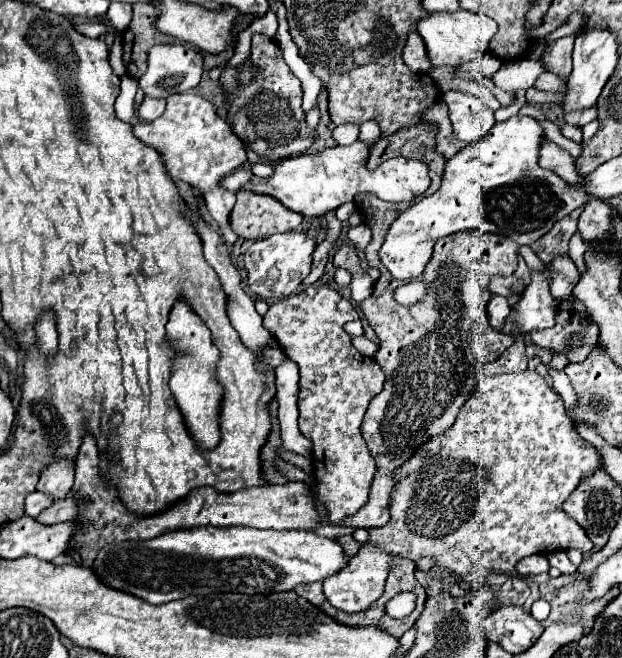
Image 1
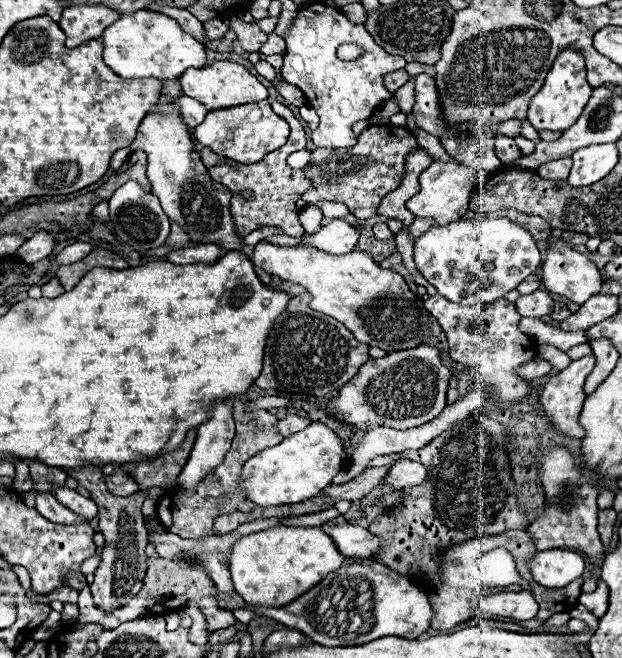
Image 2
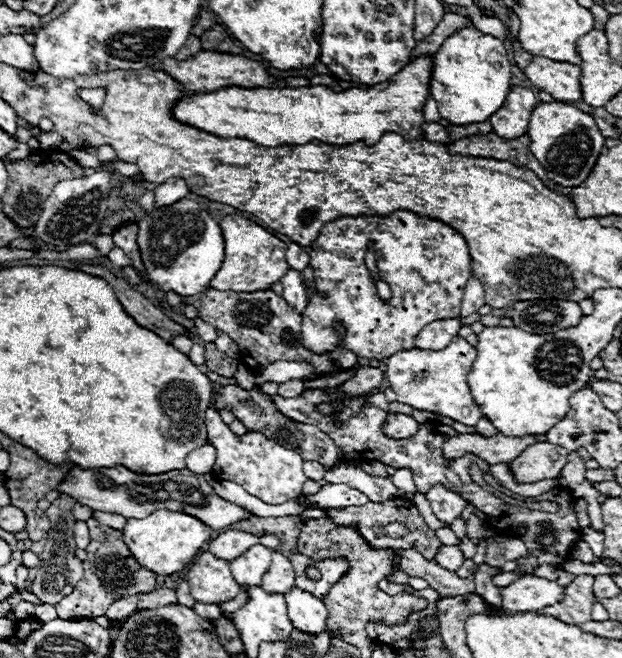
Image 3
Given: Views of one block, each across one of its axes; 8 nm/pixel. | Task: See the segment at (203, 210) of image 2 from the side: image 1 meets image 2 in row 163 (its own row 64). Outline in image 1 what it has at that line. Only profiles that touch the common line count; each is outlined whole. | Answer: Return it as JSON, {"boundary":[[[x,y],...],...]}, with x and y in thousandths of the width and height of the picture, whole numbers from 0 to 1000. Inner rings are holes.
{"boundary":[[[257,67],[238,82],[238,106],[222,122],[228,140],[241,149],[270,149],[309,137],[325,116],[325,85],[315,76]]]}

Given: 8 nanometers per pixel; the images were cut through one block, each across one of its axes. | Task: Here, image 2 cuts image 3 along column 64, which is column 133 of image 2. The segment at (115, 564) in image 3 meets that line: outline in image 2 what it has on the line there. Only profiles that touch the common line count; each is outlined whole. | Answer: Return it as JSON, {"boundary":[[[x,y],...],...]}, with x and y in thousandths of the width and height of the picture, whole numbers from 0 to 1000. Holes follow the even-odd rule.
{"boundary":[[[238,845],[232,891],[228,891],[228,897],[203,921],[193,921],[193,924],[186,924],[180,930],[158,927],[151,921],[151,915],[148,915],[145,894],[141,891],[132,894],[129,897],[129,909],[125,909],[125,921],[129,921],[125,945],[135,945],[135,948],[148,945],[148,948],[164,951],[164,957],[180,957],[180,954],[190,954],[196,945],[206,945],[206,942],[219,942],[225,936],[241,936],[241,933],[270,933],[270,930],[280,930],[280,927],[293,927],[293,924],[299,924],[305,918],[312,918],[315,924],[322,924],[325,933],[331,936],[331,960],[334,960],[334,967],[344,964],[347,957],[367,954],[367,951],[373,951],[379,945],[379,939],[376,939],[373,930],[357,927],[350,921],[350,900],[344,897],[344,884],[309,851]]]}

